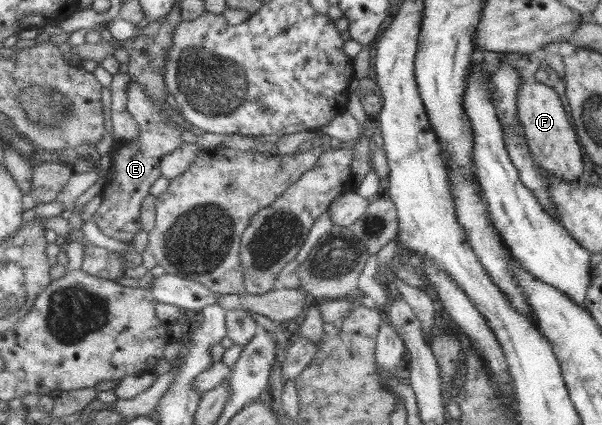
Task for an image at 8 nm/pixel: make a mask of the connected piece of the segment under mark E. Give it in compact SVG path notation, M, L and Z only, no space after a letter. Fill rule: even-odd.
M131 82L127 89L127 112L135 119L138 129L138 137L133 140L123 141L123 146L120 149L113 149L110 154L114 160L112 180L107 180L105 186L100 193L102 199L101 204L92 216L92 221L95 222L99 230L109 238L113 238L123 243L131 243L133 238L141 229L140 210L143 204L143 199L150 194L151 185L161 176L159 163L166 154L173 152L181 146L183 139L181 134L191 127L191 124L185 120L185 117L178 111L171 109L167 102L155 102L143 90L143 87L137 82Z

